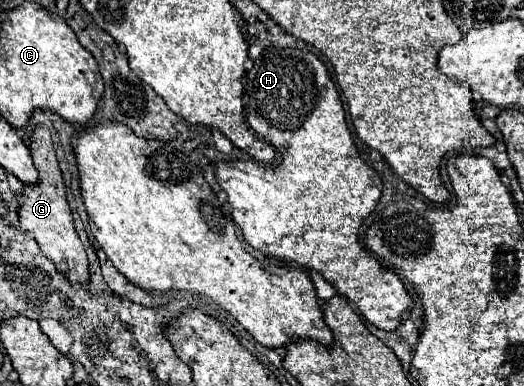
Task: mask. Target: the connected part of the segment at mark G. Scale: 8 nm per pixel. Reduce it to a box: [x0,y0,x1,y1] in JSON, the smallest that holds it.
[19,125,89,283]

